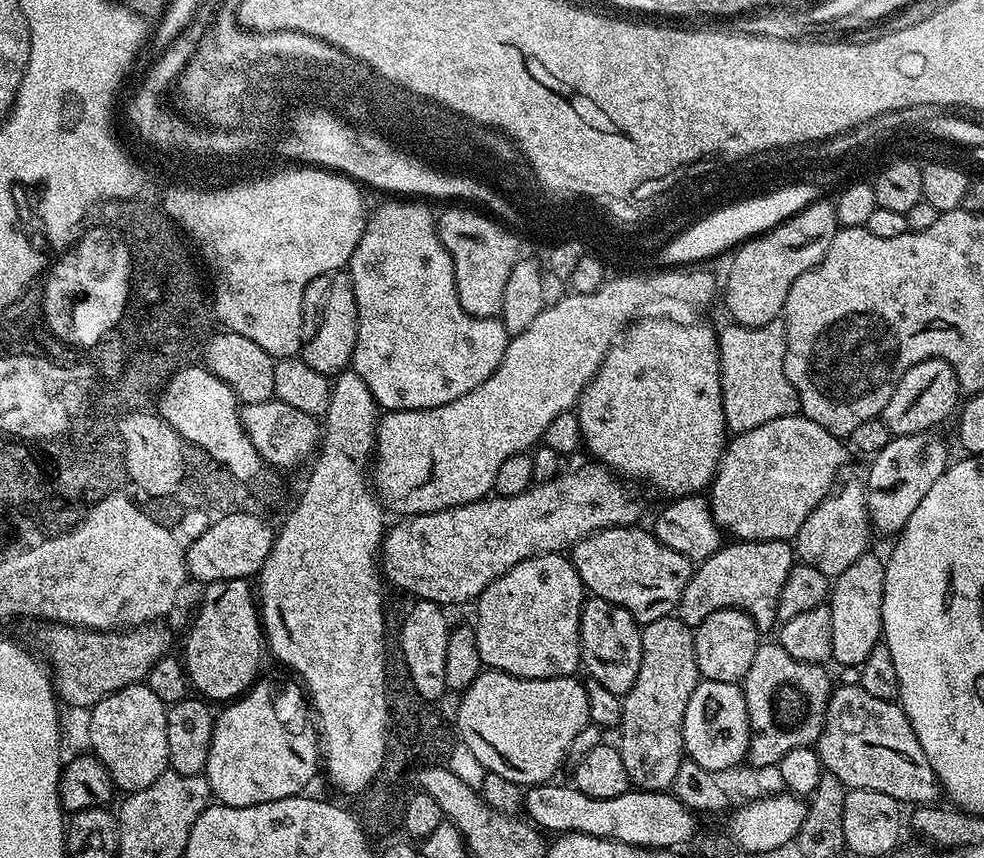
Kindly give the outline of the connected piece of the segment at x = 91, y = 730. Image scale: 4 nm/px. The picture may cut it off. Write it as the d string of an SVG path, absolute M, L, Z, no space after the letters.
M147 683L131 684L106 698L102 698L98 703L92 705L87 716L88 740L92 743L91 755L97 756L102 762L102 766L106 766L113 785L119 791L121 788L121 793L146 790L146 786L150 786L150 782L154 782L154 778L169 771L168 751L166 750L168 708L160 701L158 694L154 694L154 690L148 688Z

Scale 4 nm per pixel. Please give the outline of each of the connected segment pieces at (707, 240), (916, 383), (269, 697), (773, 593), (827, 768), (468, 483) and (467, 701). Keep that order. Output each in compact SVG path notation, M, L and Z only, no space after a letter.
M794 183L728 203L695 219L684 231L673 237L669 242L668 252L664 252L664 260L676 260L680 266L691 265L688 264L691 260L708 260L727 248L735 249L745 240L751 240L752 237L783 224L792 216L797 216L805 206L813 204L816 199L817 185Z
M930 358L912 364L897 384L892 386L890 402L886 402L882 413L884 425L893 436L909 436L932 432L943 420L951 421L962 404L960 383L955 370L942 358Z
M272 676L269 680L263 680L263 678L257 679L243 696L231 701L227 706L221 707L224 708L221 712L219 709L218 715L216 716L214 734L210 738L210 758L206 758L206 766L202 773L203 776L208 779L208 785L210 786L213 797L215 797L219 803L241 808L242 806L258 806L262 802L274 802L282 798L299 796L307 789L304 787L315 778L316 768L318 772L322 764L322 744L318 739L318 728L314 723L313 713L310 711L309 697L306 695L301 681L296 678L291 679L292 680L287 680L284 676Z
M740 540L725 543L710 558L695 565L686 590L682 590L675 615L689 626L701 624L714 610L737 608L756 623L761 633L777 627L778 594L794 563L794 548L788 540Z
M859 683L833 687L824 729L814 747L820 754L823 771L834 774L849 790L878 790L904 806L928 806L941 799L940 780L930 766L930 758L926 758L926 750L922 750L922 742L918 742L918 734L914 734L914 726L910 726L908 715L899 703L866 694Z
M664 270L652 281L620 276L617 280L609 279L594 294L565 294L556 304L544 307L524 332L509 339L506 354L494 374L490 374L482 386L470 390L470 394L426 410L385 411L376 425L374 453L374 491L380 503L389 513L397 512L397 517L407 518L485 499L494 489L494 478L498 478L502 462L519 452L535 449L543 441L546 426L550 426L558 414L577 407L584 387L596 377L604 355L641 315L640 307L651 292L661 292L688 304L708 304L715 296L717 299L718 284L716 288L716 280L710 273L688 271L692 270Z
M495 670L481 671L480 676L466 689L460 698L460 713L456 715L455 723L460 724L459 739L464 741L466 746L470 747L471 753L478 758L486 772L494 774L502 774L502 778L510 778L510 782L521 786L531 786L533 784L546 784L553 779L552 776L564 764L564 759L569 759L572 751L572 743L574 738L578 738L578 734L582 734L582 730L589 724L588 718L588 690L583 683L576 681L575 675L559 676L558 678L542 678L541 680L527 680L526 678L518 678L511 676L505 672L497 672Z

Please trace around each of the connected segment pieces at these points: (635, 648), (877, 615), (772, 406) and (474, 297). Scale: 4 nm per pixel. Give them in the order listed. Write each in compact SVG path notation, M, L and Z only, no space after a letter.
M592 596L585 599L584 609L580 615L580 658L583 671L588 671L587 675L591 679L602 682L602 686L606 686L606 690L610 690L615 696L622 698L634 686L634 678L638 678L638 666L642 666L641 631L641 625L636 623L630 610L626 610L614 602L606 602L606 598Z
M873 554L860 556L842 574L838 574L831 581L830 595L828 598L828 609L830 610L830 646L832 647L832 660L840 664L853 664L859 666L870 658L870 650L874 650L876 644L881 643L884 623L882 622L882 598L884 597L884 565L885 561L880 560Z
M777 318L757 328L728 322L724 329L719 329L718 339L722 406L729 433L754 430L776 418L786 418L800 412L800 395L790 378L786 378L786 330L783 319Z
M472 206L454 207L458 208L448 208L436 216L436 229L442 246L446 246L454 262L456 293L462 310L478 318L499 317L502 294L506 290L507 280L510 279L508 269L518 255L521 241L515 231L509 230L503 223L497 222L483 211Z

